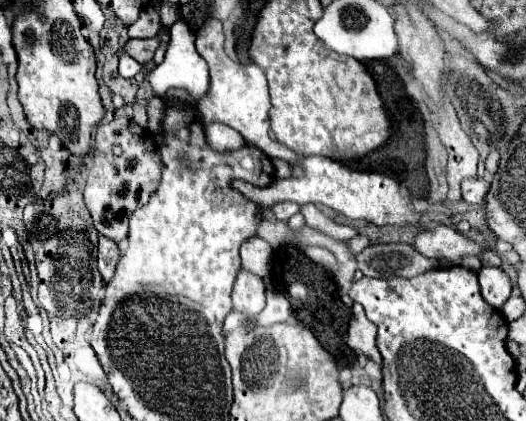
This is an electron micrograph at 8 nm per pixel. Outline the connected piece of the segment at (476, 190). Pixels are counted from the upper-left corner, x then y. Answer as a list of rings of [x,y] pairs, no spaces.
[[[475,177],[475,179],[465,179],[463,181],[463,199],[471,205],[481,203],[485,199],[487,191],[489,191],[489,181],[485,181],[485,179]]]

